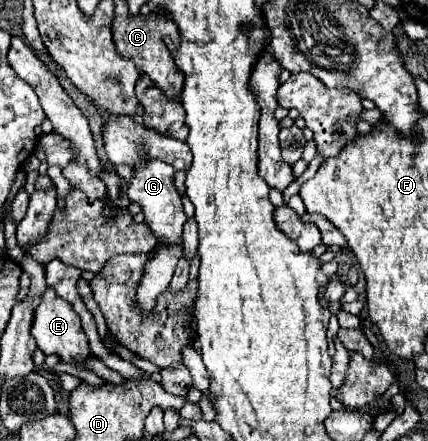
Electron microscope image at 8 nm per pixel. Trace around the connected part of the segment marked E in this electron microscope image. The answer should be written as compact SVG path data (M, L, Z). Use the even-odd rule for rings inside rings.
M50 286L42 292L40 304L34 308L32 336L36 338L36 344L44 354L58 354L66 364L82 364L82 360L90 354L88 338L82 330L80 316L74 312L72 304L62 300Z

